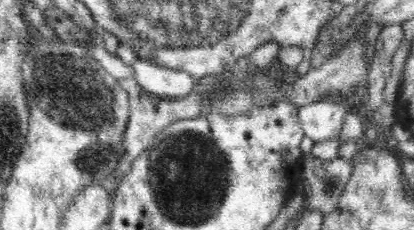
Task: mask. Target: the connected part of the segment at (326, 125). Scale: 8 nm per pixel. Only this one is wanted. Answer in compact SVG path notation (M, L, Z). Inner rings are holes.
M318 100L299 106L298 117L306 137L315 142L340 135L344 116L352 110L348 103Z

